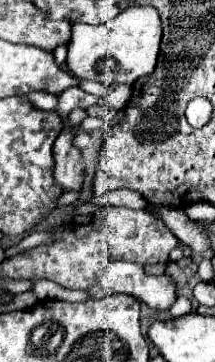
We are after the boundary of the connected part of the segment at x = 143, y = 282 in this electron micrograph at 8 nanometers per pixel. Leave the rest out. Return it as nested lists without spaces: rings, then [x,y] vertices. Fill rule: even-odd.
[[[114,261],[108,265],[104,277],[88,289],[92,299],[104,299],[116,293],[126,293],[142,299],[148,307],[168,311],[176,299],[174,281],[168,275],[146,275],[142,265]]]

